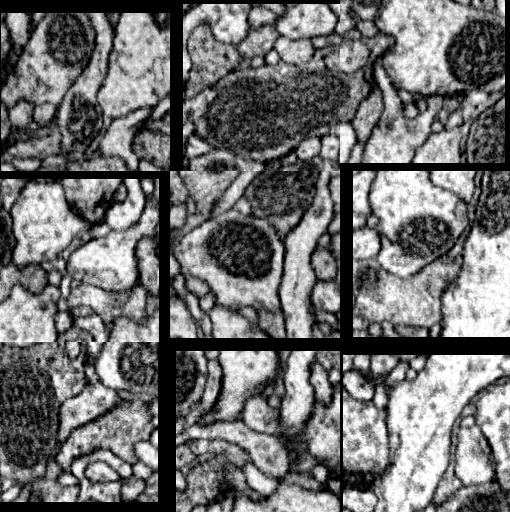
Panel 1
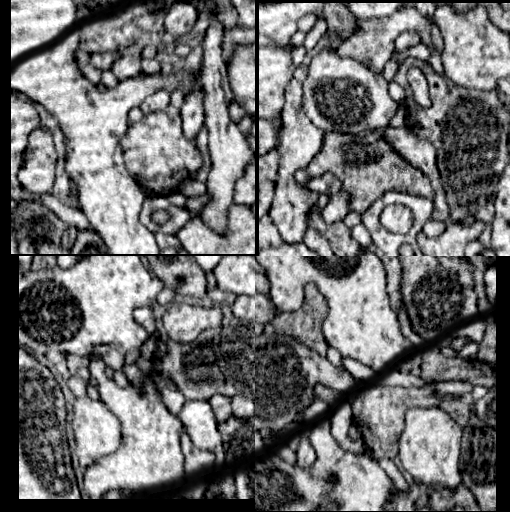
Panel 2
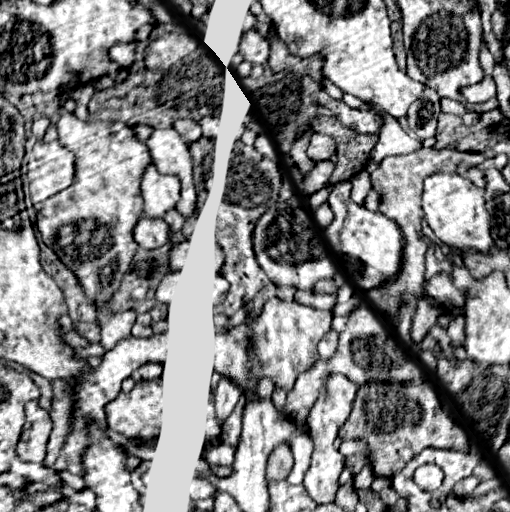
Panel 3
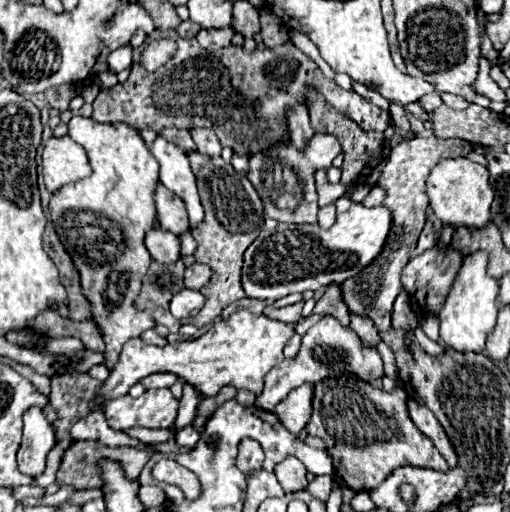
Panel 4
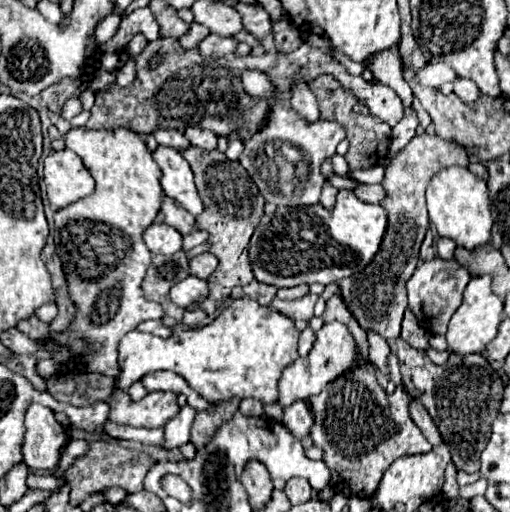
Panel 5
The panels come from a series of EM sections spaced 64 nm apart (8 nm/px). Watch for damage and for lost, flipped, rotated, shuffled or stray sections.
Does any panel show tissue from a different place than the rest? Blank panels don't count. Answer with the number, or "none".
none

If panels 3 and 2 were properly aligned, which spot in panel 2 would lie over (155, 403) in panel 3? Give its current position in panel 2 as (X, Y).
(164, 139)

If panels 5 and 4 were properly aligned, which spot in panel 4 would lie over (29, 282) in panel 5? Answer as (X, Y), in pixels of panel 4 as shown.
(29, 268)

